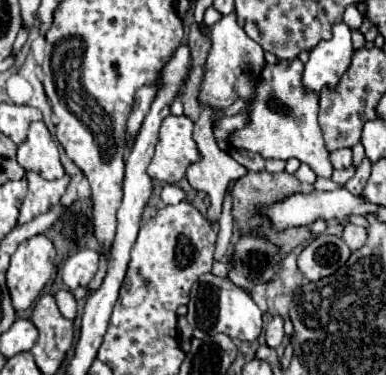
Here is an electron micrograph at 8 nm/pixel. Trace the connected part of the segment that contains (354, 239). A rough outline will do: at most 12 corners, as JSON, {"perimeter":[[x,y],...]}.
{"perimeter":[[345,225],[343,241],[351,251],[367,241],[365,227]]}

